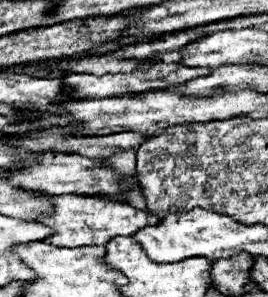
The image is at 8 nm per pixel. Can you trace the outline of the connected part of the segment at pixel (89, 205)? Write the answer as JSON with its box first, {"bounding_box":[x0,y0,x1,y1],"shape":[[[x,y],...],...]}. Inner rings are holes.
{"bounding_box":[40,196,160,246],"shape":[[[48,196],[54,202],[54,214],[42,216],[40,222],[54,228],[56,234],[48,238],[54,246],[104,246],[108,238],[114,236],[132,236],[136,230],[142,230],[144,226],[160,224],[160,218],[154,214],[148,214],[148,210],[138,210],[122,200],[112,198],[98,198],[98,196]]]}

